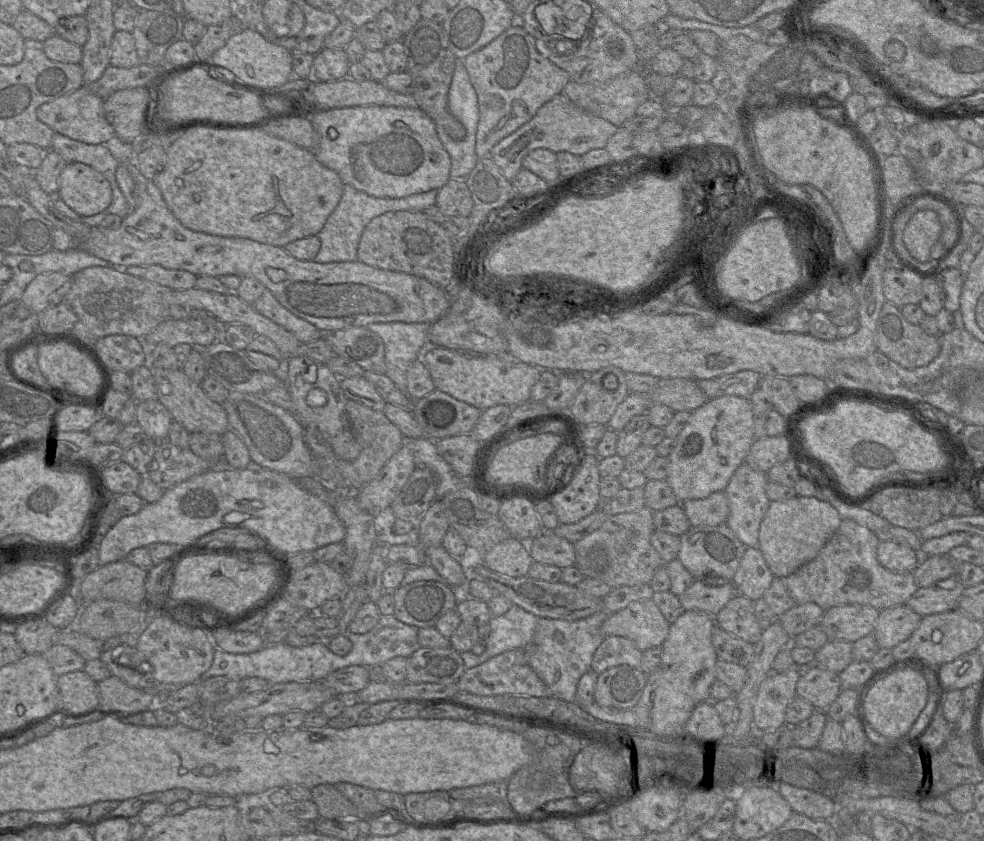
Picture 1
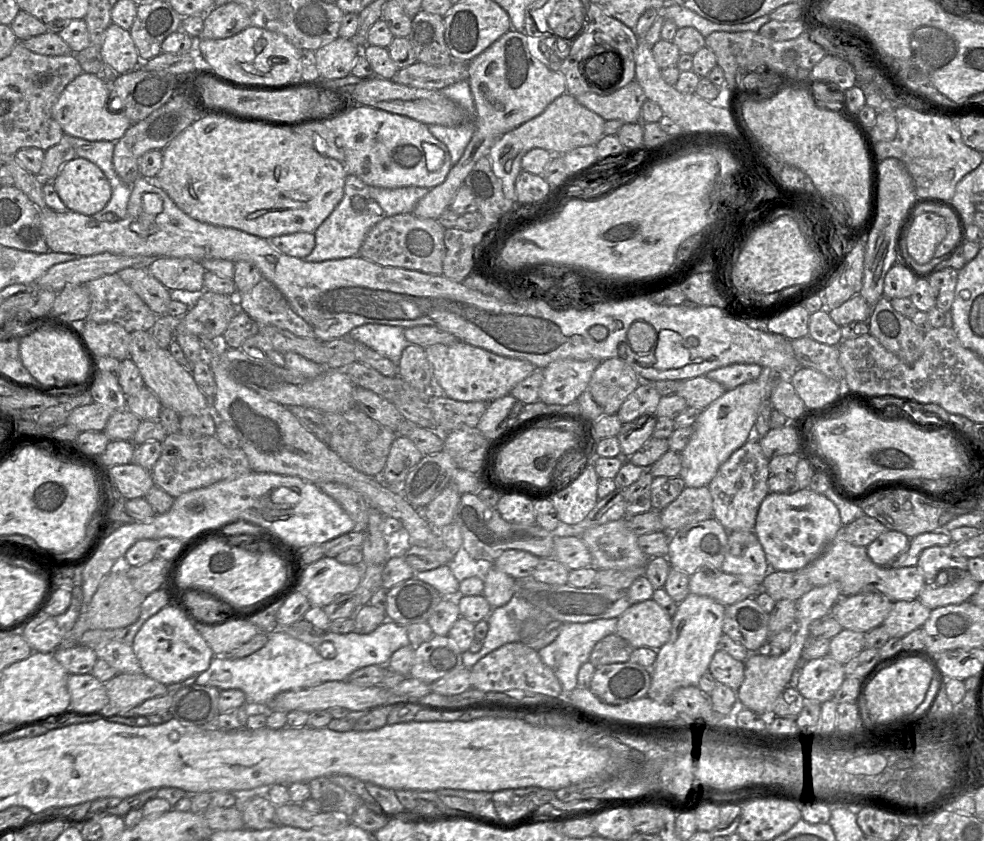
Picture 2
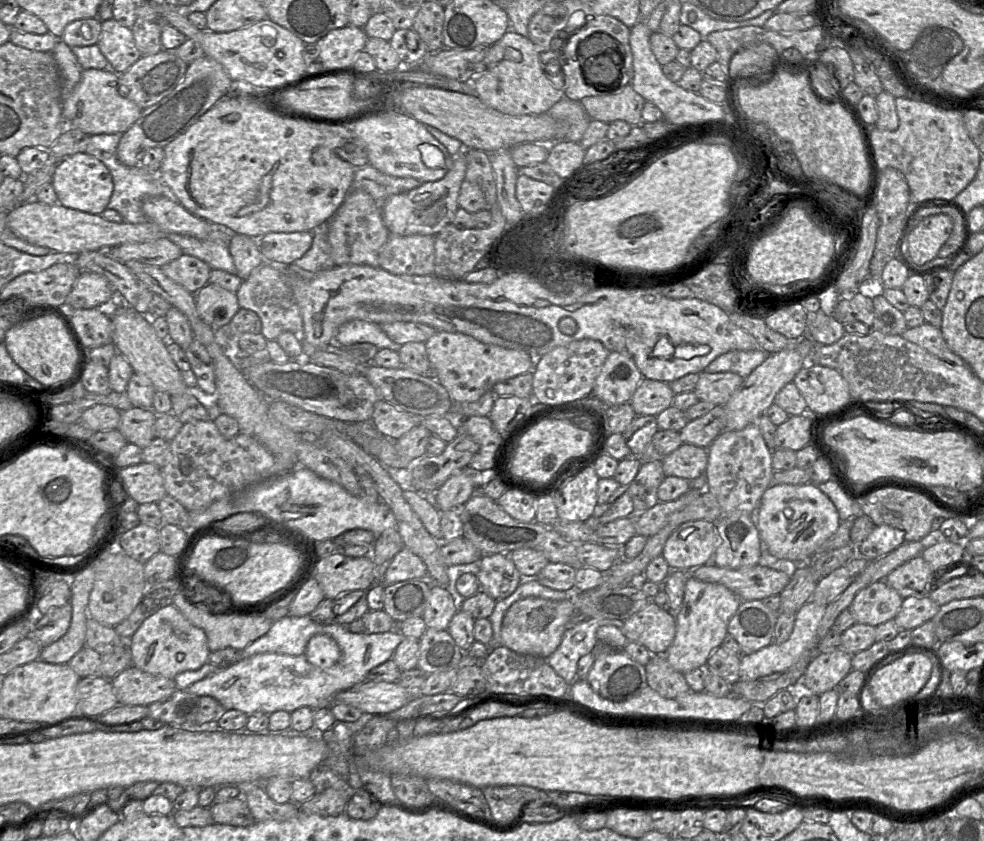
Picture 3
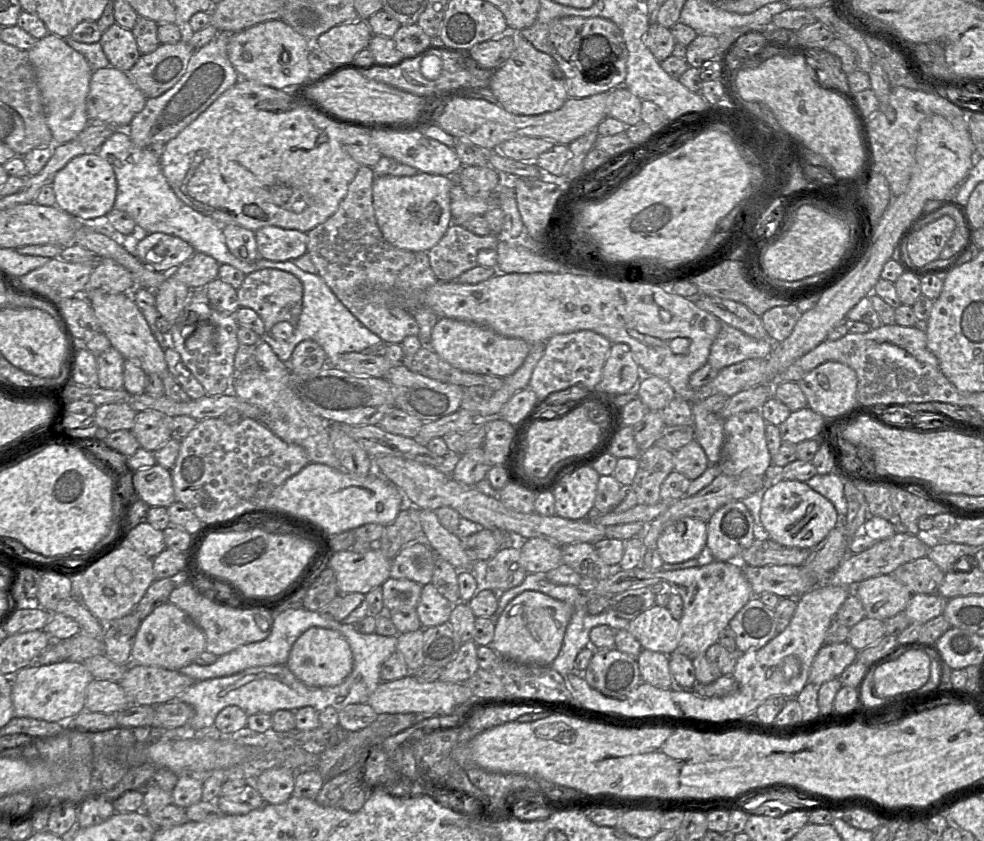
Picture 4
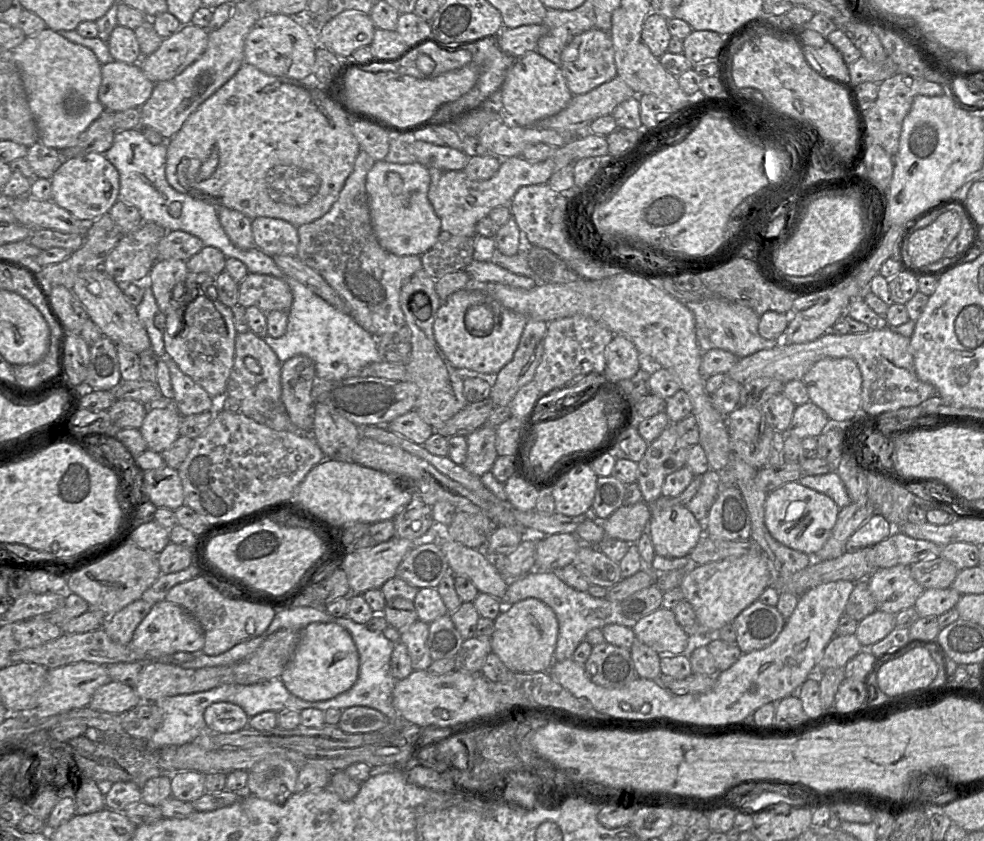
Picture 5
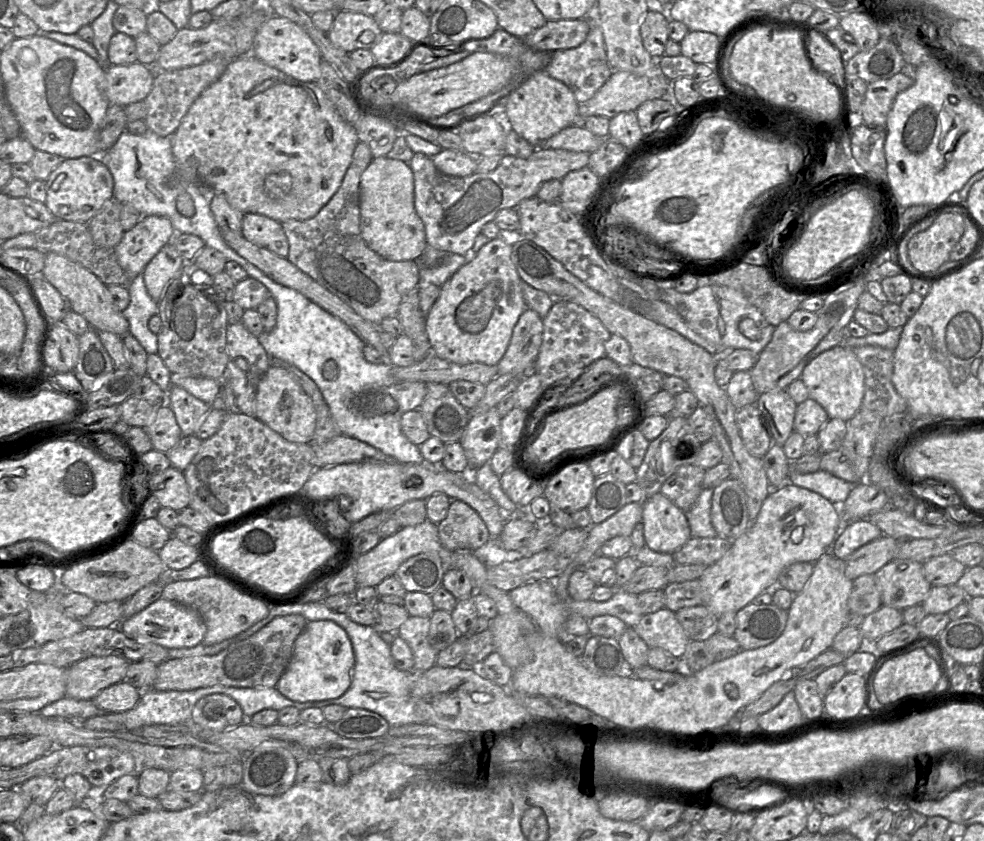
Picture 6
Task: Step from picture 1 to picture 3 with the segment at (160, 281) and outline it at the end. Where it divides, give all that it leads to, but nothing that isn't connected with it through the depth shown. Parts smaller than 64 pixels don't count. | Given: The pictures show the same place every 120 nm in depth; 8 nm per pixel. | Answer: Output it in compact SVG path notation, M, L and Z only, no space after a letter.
M182 254L160 268L167 277L194 295L209 282L212 270L206 262L188 254Z

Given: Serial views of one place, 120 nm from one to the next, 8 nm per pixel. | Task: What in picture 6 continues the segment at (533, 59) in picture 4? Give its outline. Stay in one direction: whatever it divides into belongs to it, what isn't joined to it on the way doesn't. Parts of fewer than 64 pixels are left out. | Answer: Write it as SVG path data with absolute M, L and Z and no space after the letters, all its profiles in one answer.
M539 70L529 76L508 97L503 121L509 129L526 139L535 148L562 129L580 121L578 103L571 87Z

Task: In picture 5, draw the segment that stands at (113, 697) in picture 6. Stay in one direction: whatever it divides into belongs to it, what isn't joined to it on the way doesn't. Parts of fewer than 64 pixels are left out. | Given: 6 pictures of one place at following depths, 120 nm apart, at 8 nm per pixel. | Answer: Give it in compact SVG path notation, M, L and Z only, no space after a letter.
M112 680L95 691L88 707L100 712L121 714L135 708L141 702L134 688Z

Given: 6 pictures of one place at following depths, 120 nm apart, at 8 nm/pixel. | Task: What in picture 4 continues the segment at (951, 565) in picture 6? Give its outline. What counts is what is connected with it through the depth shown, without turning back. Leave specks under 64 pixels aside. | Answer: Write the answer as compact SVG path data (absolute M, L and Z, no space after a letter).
M928 556L900 565L891 575L913 594L938 594L945 573Z

